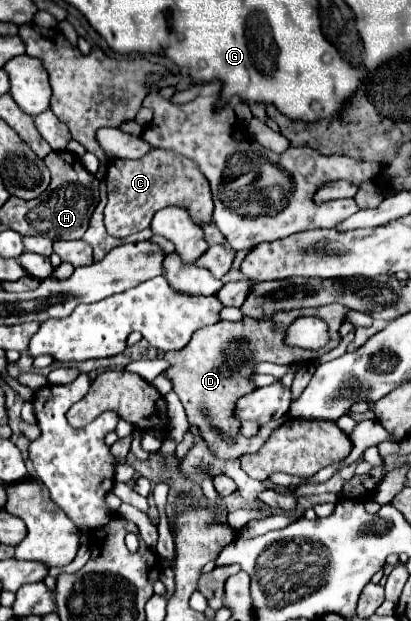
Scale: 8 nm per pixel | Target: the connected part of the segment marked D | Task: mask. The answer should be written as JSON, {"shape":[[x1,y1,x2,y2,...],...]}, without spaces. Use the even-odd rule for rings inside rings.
{"shape":[[327,304,327,306,321,306,321,308,301,308,301,310,281,312,281,314,275,314,275,322,279,324,279,332,271,330,271,324,273,324,271,320,255,320,255,318,247,318,247,316,239,322,221,320,221,322,217,322,217,326,207,326,207,328,197,330,193,334,191,342,183,350,165,354,165,358,171,362,171,368,165,374,171,378,173,390,177,392,177,396,179,396,179,400,181,400,185,412,187,412,189,422,195,428,199,428,203,440,209,444,209,450,217,458,235,460,245,452,257,452,265,444,269,434,288,420,288,416,285,415,279,420,270,421,264,425,263,432,258,432,257,436,253,436,253,438,245,438,245,436,239,434,241,422,235,418,235,404,241,396,245,396,253,390,253,384,249,382,249,376,253,374,249,358,253,358,253,364,255,362,275,362,275,364,283,364,283,366,289,366,289,364,299,362,299,360,313,362,325,350,329,352,331,348,335,348,339,344,337,330,343,324,345,314,347,314,347,308,341,306,341,304],[299,316,317,316,317,318,321,318,329,324,329,342,323,350,307,352,307,350,301,350,301,348,285,346,285,328],[201,408,209,410,209,418,205,418,201,414],[209,422,213,422,225,434,233,436,235,444,227,444,225,440,221,440,217,436,217,432,209,428]]}

